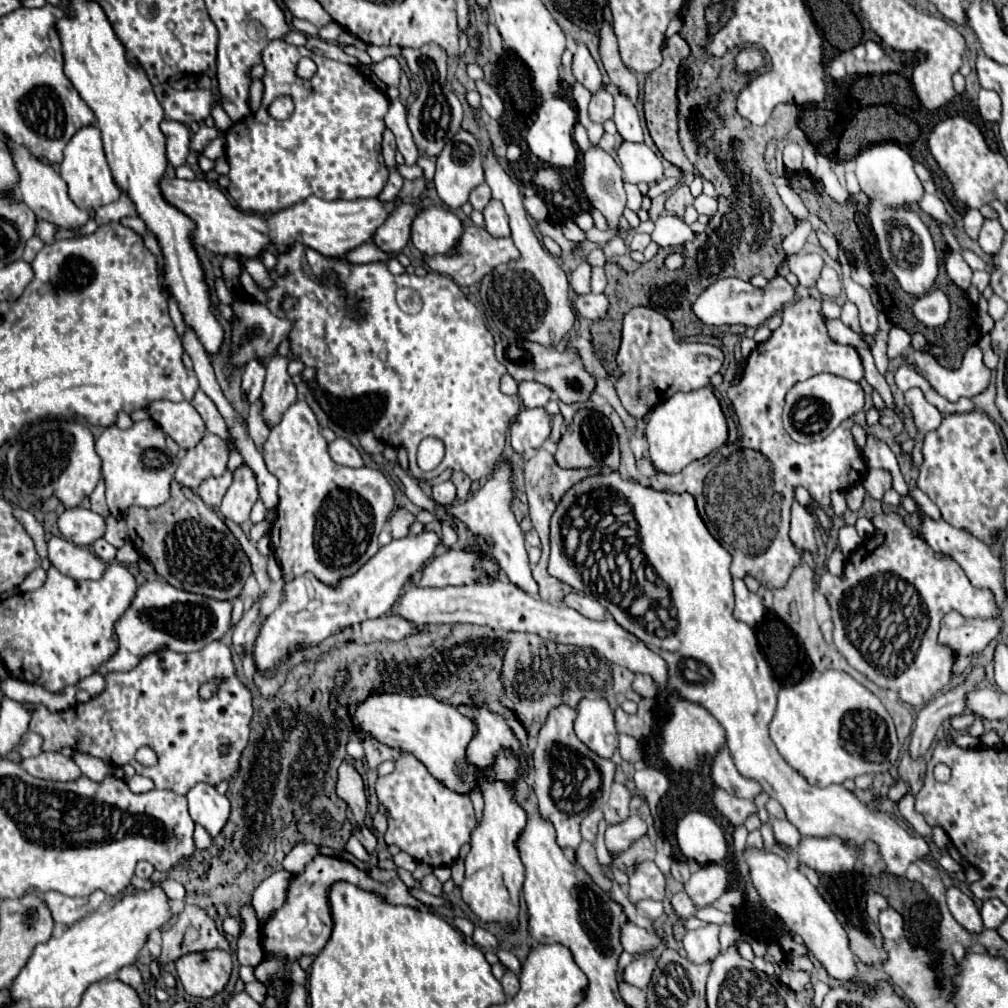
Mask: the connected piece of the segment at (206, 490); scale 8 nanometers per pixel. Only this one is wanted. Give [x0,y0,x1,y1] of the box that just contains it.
[198,471,232,509]

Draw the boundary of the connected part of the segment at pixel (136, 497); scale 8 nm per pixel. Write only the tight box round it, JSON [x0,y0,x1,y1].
[96,423,174,519]

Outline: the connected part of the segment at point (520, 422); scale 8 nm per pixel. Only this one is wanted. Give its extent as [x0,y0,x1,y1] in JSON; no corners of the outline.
[510,409,550,453]

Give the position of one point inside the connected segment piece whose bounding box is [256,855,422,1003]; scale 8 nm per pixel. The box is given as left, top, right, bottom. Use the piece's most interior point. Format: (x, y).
(302, 926)

